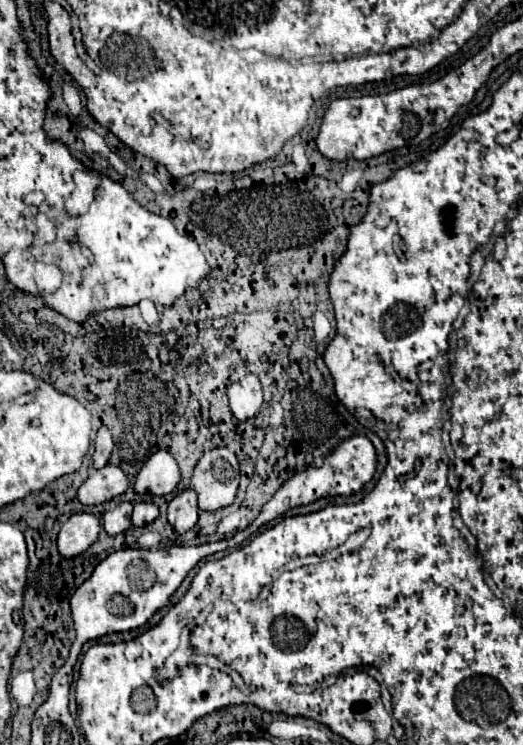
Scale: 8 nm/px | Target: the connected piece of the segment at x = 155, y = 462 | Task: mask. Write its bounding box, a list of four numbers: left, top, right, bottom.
[134,451,180,497]

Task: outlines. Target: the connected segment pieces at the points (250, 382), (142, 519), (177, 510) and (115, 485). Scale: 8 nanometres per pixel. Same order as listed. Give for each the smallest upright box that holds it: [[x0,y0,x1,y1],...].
[[228,375,262,421],[132,503,158,527],[168,489,198,533],[76,465,128,505]]

